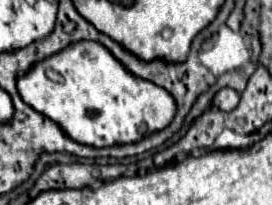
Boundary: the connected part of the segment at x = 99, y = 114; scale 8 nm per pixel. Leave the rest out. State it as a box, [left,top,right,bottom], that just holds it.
[18,40,176,148]

